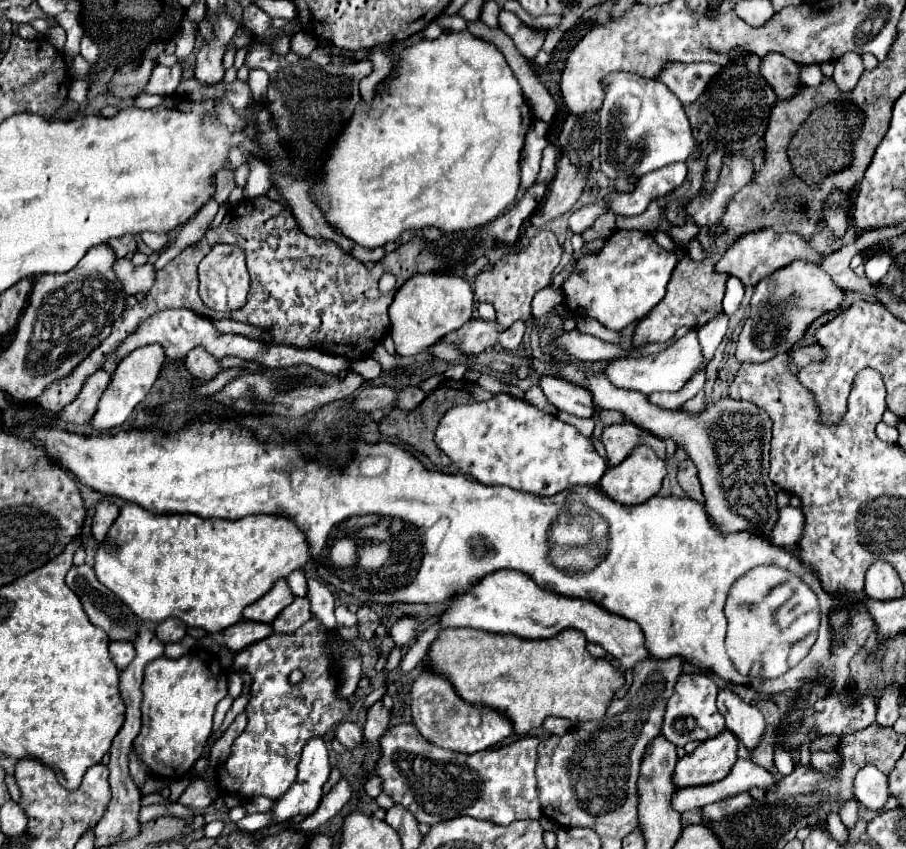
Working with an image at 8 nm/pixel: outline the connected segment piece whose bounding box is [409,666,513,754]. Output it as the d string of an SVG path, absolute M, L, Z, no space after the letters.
M427 666L413 682L409 696L415 726L425 740L441 748L473 754L495 746L513 732L513 722L509 722L509 718L497 714L497 710L489 710L489 706L469 706L467 702L461 702L461 698L457 698L457 692L453 692L453 684L447 682L443 674L431 672Z

